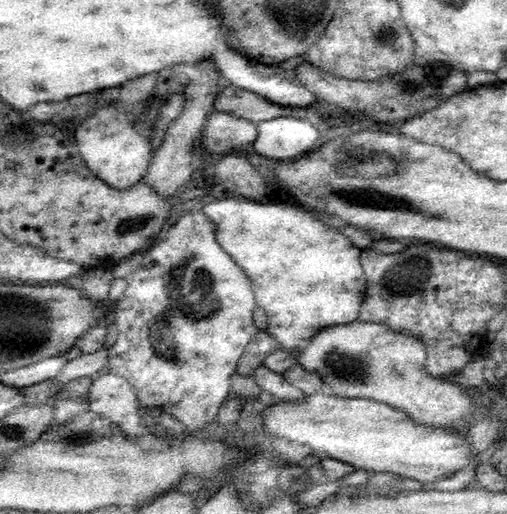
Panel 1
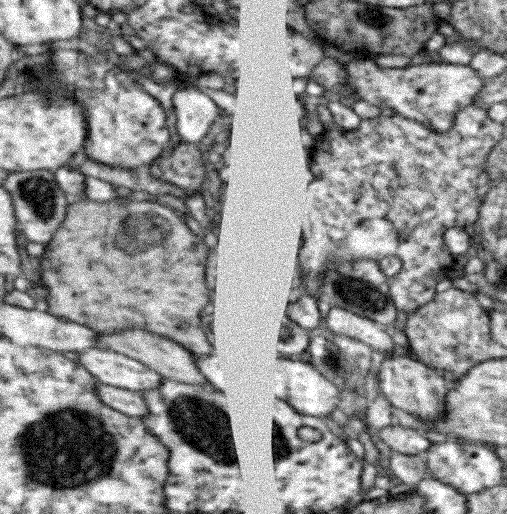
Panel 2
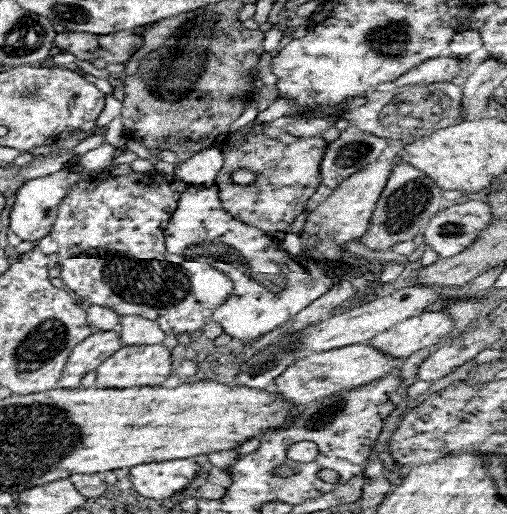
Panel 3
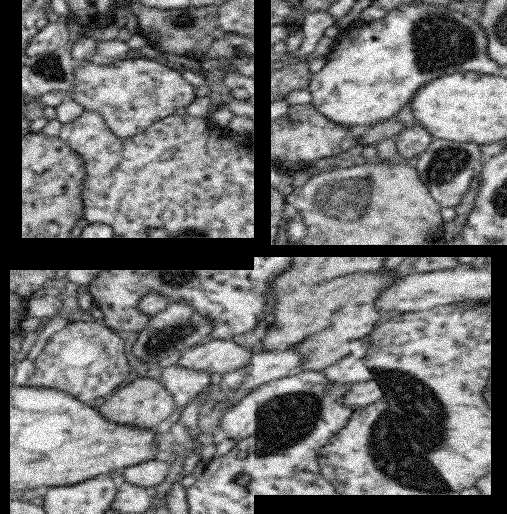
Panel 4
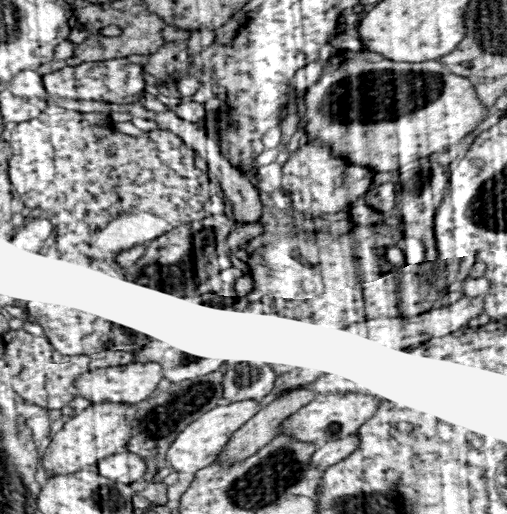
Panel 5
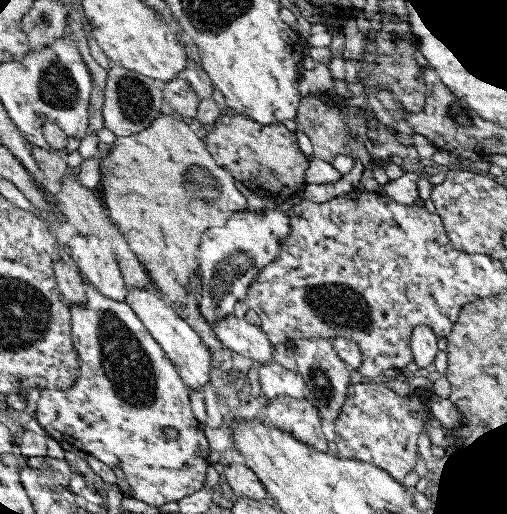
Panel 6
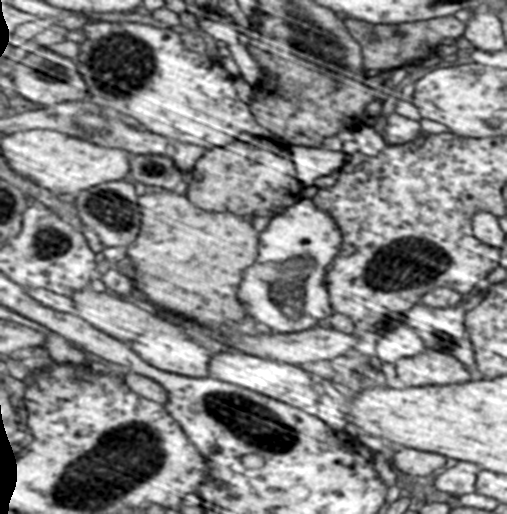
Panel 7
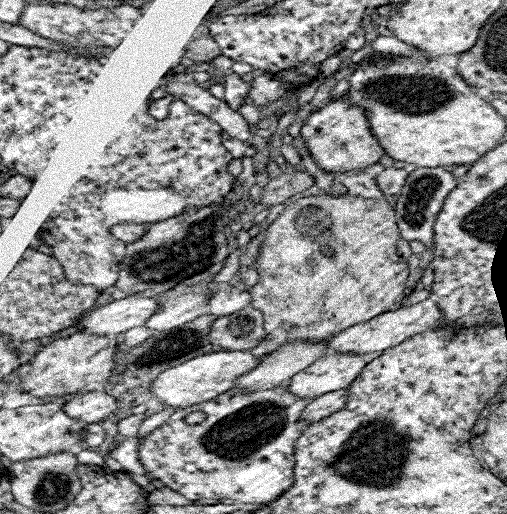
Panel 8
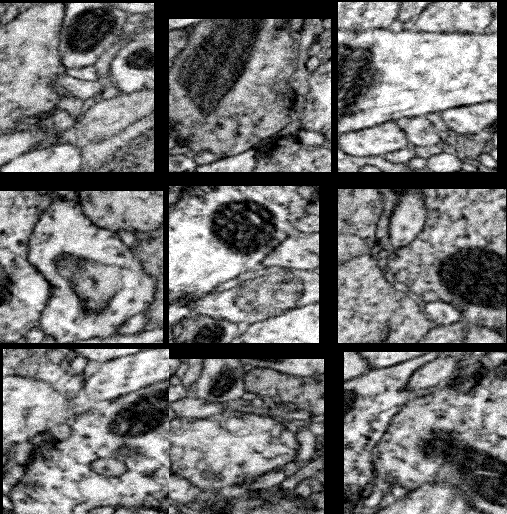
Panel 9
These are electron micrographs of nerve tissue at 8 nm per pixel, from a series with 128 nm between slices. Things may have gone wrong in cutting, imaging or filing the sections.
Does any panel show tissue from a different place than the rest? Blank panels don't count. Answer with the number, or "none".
1

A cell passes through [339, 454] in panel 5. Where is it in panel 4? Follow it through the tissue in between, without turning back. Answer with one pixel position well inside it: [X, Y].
[358, 395]

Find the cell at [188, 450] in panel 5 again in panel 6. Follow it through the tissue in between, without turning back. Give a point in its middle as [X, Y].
[177, 338]

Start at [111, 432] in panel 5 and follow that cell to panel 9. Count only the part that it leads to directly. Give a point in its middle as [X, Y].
[453, 13]

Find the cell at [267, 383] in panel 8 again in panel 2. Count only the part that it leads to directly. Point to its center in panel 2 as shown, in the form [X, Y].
[170, 360]

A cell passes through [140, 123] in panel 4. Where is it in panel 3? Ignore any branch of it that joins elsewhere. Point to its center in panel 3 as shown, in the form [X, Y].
[38, 106]

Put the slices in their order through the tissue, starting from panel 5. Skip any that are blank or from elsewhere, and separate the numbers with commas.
5, 8, 2, 4, 6, 7, 9, 3

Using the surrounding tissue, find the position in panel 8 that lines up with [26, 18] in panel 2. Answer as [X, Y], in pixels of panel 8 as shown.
[450, 15]

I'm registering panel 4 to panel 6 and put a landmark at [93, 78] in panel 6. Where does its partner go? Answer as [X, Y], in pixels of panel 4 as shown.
[493, 171]

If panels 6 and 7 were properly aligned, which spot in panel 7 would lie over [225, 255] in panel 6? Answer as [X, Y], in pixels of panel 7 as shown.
[277, 282]

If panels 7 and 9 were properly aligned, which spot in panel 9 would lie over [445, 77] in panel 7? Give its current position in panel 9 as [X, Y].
[259, 428]

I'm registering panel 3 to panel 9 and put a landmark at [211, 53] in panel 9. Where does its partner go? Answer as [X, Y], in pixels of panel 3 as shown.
[174, 47]

